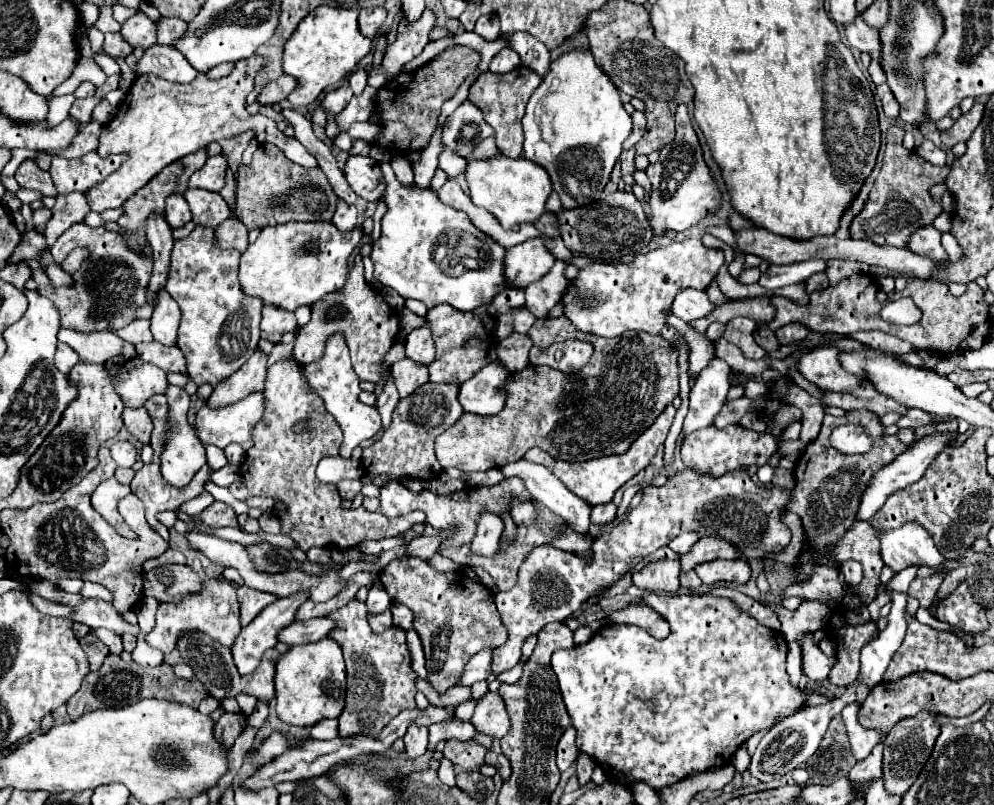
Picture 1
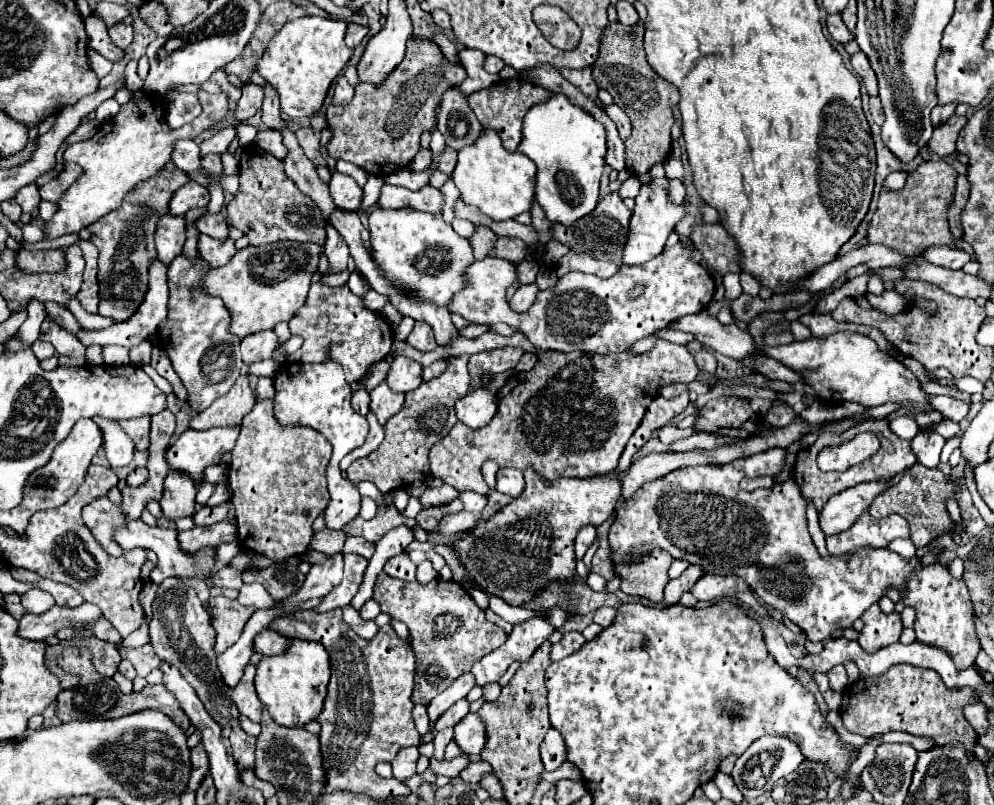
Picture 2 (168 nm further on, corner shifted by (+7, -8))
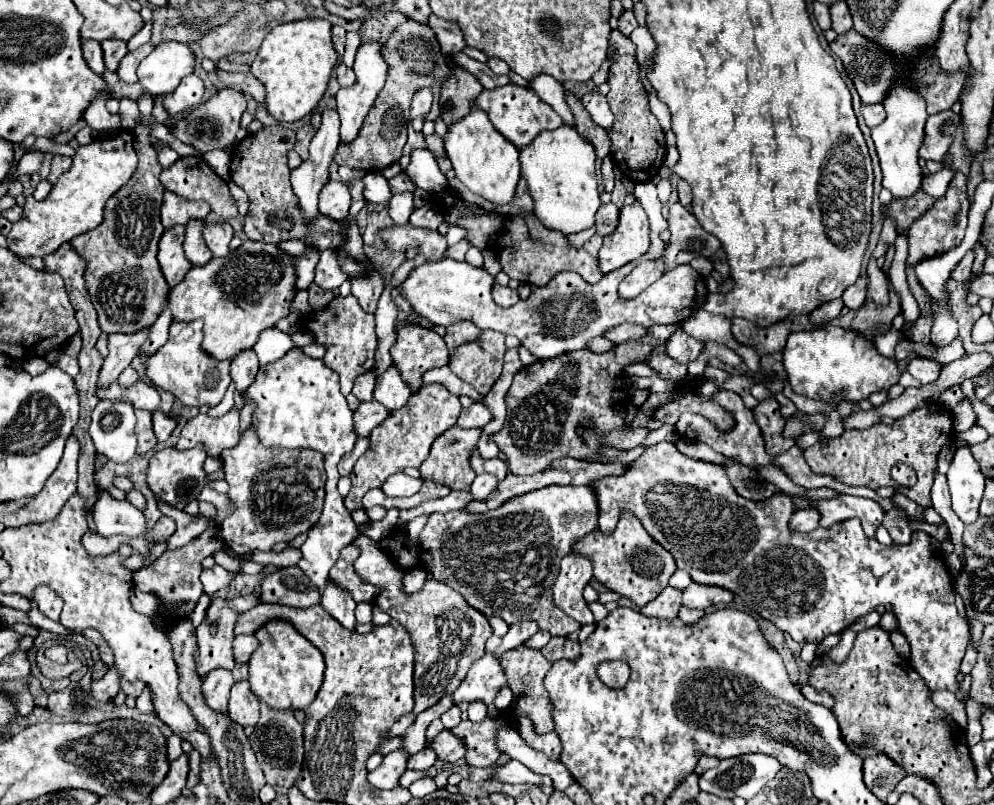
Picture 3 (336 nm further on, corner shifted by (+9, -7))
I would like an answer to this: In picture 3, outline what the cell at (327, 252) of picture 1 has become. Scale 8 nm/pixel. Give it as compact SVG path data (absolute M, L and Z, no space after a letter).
M243 240L243 244L237 250L231 250L227 256L213 258L205 266L193 266L185 274L185 278L173 288L169 300L173 308L173 320L189 322L201 318L205 322L205 338L203 338L205 352L209 352L217 360L225 360L233 358L239 350L251 348L265 328L271 328L281 318L289 316L295 294L297 294L297 274L293 256L281 250L281 246Z

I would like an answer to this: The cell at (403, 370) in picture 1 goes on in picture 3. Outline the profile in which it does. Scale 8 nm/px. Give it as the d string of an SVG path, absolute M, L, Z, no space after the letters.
M375 398L371 402L361 402L361 406L355 410L355 418L353 418L357 434L369 436L371 430L377 428L387 416L389 416L389 410Z

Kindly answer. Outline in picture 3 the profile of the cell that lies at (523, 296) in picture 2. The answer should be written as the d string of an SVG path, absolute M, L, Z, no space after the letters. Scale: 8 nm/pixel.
M495 284L493 288L493 300L499 304L499 306L513 306L517 304L521 298L519 298L519 292L509 288L509 286L499 286Z

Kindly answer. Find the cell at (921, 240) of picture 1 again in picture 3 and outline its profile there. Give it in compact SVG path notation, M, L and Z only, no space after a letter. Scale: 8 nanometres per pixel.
M969 250L969 252L965 254L965 258L963 258L963 260L955 266L955 270L951 272L951 278L957 280L957 282L965 282L965 280L969 280L973 258L975 258L975 254L973 254L973 250Z

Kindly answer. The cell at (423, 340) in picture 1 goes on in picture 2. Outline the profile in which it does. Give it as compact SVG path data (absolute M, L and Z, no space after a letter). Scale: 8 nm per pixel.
M395 357L385 381L389 389L393 389L395 393L409 393L421 385L423 381L421 371L423 367L417 361L407 359L407 357Z

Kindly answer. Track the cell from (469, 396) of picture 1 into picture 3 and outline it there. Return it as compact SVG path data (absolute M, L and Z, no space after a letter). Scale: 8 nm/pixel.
M473 402L469 408L461 410L457 424L461 428L483 428L491 420L489 410L481 402Z

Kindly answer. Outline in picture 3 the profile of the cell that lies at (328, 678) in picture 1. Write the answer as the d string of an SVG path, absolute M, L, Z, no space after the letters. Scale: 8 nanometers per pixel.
M273 620L273 622L265 624L265 628L259 628L259 632L255 636L259 638L261 644L249 660L249 682L251 682L253 694L261 702L271 706L273 710L293 710L293 712L305 710L315 700L315 696L321 688L321 682L323 682L325 662L323 662L323 654L319 652L319 648L315 648L307 638L303 638L291 624L283 624L283 620Z

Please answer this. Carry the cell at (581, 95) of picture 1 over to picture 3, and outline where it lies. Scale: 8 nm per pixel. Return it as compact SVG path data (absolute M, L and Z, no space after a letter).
M559 126L557 130L541 132L529 146L521 150L521 178L527 182L535 202L535 216L545 228L559 230L565 236L593 226L593 216L601 206L597 176L595 176L595 148L577 132L575 126Z

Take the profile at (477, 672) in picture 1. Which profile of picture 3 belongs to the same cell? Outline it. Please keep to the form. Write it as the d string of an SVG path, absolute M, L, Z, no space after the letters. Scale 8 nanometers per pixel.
M443 696L437 704L433 704L433 708L427 708L425 712L417 714L415 724L413 724L413 726L407 730L407 734L405 734L405 750L407 750L409 754L417 754L419 750L425 748L425 744L427 744L427 736L425 736L427 726L429 726L433 720L437 720L443 712L447 712L451 706L455 706L453 696Z

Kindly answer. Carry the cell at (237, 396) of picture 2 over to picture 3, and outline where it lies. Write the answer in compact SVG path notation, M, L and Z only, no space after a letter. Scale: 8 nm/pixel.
M231 408L227 414L219 416L219 418L211 418L209 414L197 414L195 418L191 418L185 428L181 430L181 438L177 442L177 448L185 450L185 448L193 448L199 442L203 442L209 448L209 456L219 456L221 450L231 448L239 442L239 410Z

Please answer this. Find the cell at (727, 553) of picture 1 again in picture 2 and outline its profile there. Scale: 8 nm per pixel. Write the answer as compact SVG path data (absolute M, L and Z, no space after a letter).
M689 565L687 573L683 573L681 577L677 579L671 579L665 587L665 597L663 597L663 605L665 607L671 607L671 605L677 605L681 595L685 591L689 591L693 587L693 583L703 575L703 569L699 565Z

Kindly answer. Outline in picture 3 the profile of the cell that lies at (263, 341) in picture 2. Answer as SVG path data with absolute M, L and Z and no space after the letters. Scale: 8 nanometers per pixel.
M253 348L241 350L231 362L231 378L235 380L239 392L247 390L253 384L257 372L259 372L259 360Z

